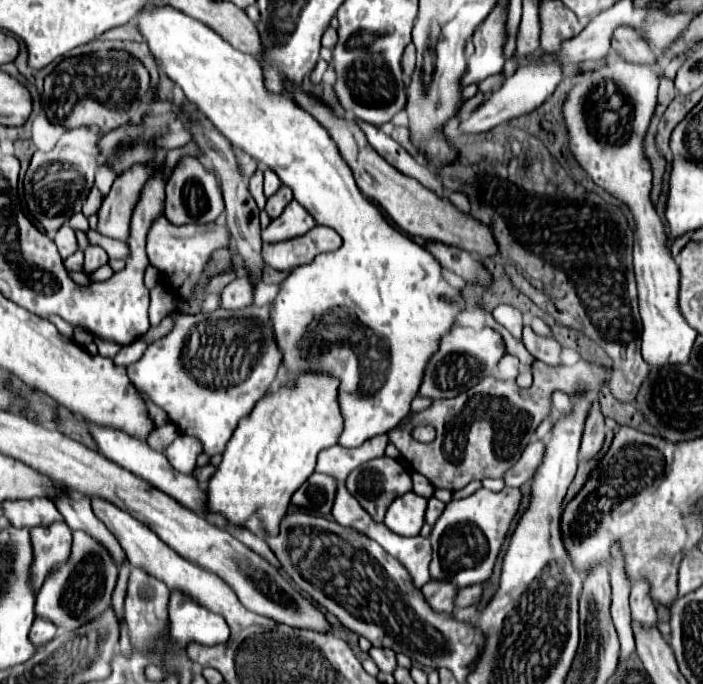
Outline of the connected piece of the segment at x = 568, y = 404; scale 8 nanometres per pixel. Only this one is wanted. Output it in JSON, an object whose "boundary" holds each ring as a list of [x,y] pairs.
{"boundary":[[[556,391],[552,395],[552,405],[558,412],[570,412],[573,406],[570,397],[560,391]]]}

